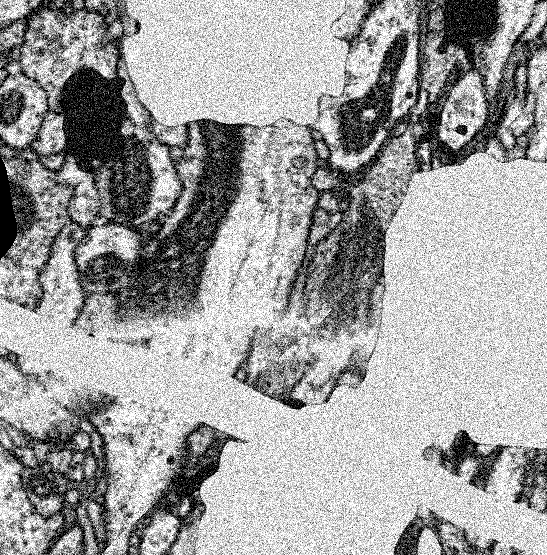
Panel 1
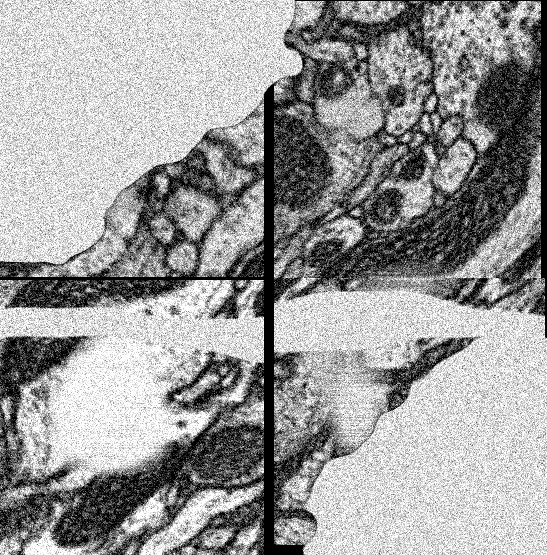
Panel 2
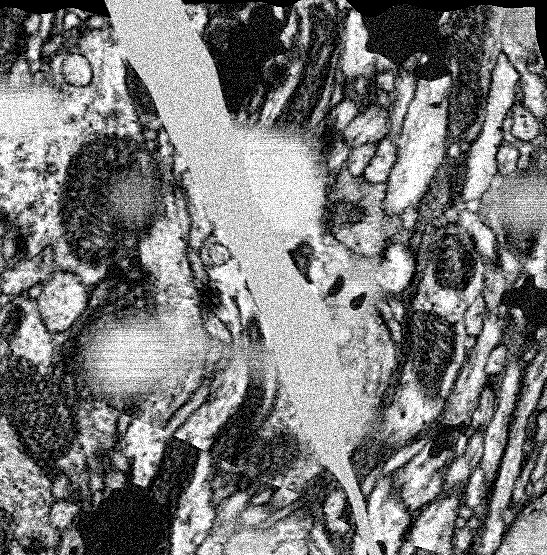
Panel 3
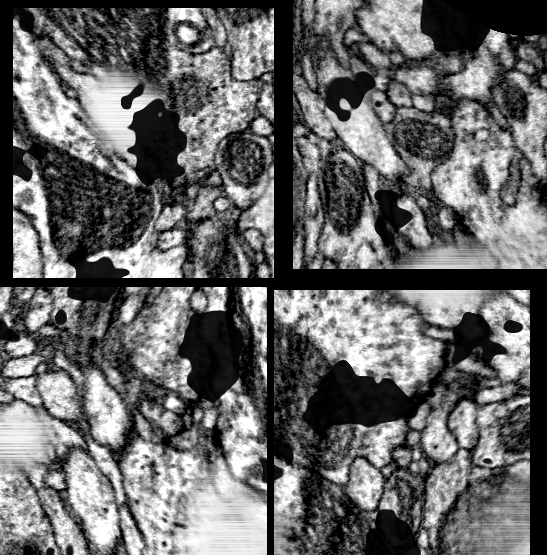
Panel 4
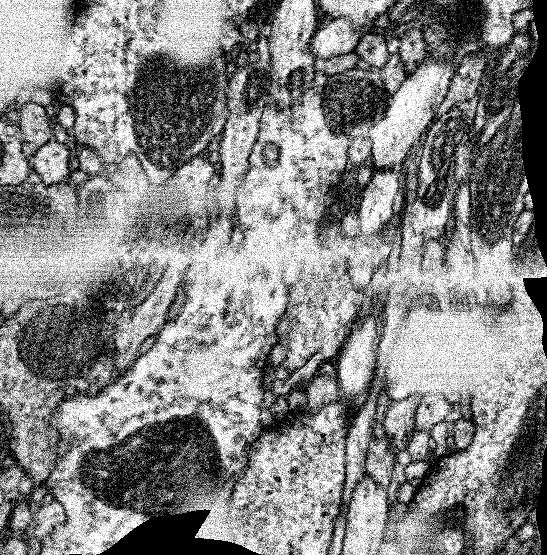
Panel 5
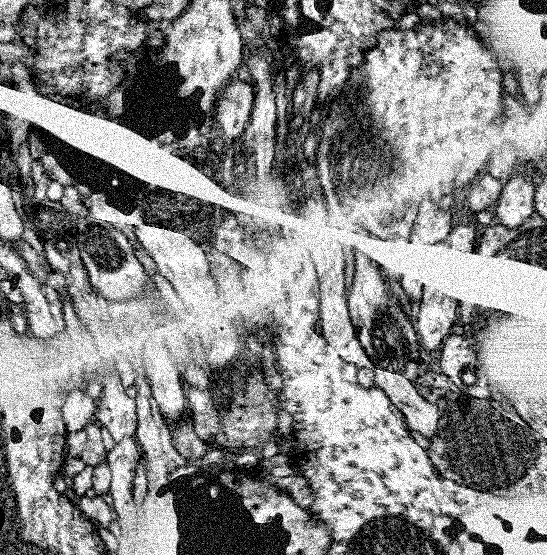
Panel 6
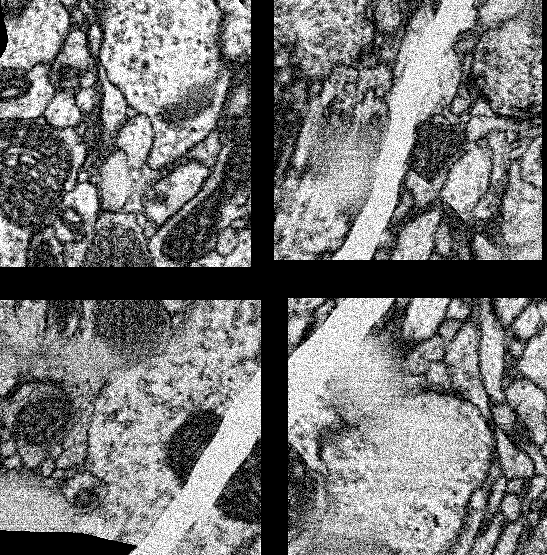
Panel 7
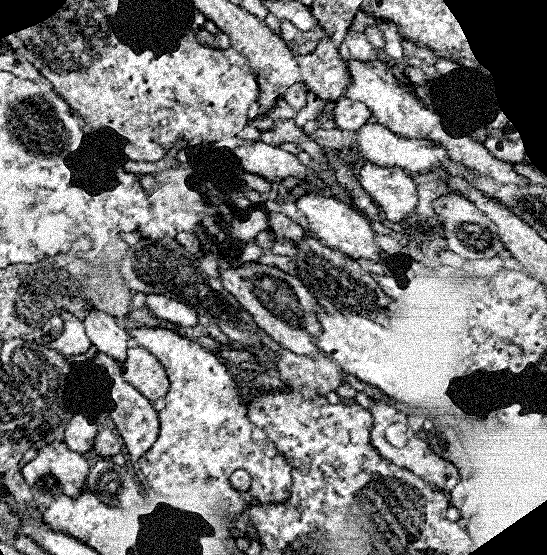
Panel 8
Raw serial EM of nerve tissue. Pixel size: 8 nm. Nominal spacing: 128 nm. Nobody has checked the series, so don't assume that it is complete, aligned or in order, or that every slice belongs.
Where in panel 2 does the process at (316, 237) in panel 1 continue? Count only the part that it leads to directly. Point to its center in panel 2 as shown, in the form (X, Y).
(204, 385)

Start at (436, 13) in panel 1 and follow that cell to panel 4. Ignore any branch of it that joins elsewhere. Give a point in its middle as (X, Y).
(399, 95)

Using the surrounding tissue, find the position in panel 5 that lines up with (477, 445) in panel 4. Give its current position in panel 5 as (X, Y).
(22, 159)

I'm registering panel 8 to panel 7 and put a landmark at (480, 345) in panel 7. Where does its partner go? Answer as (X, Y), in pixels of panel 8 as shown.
(316, 119)

